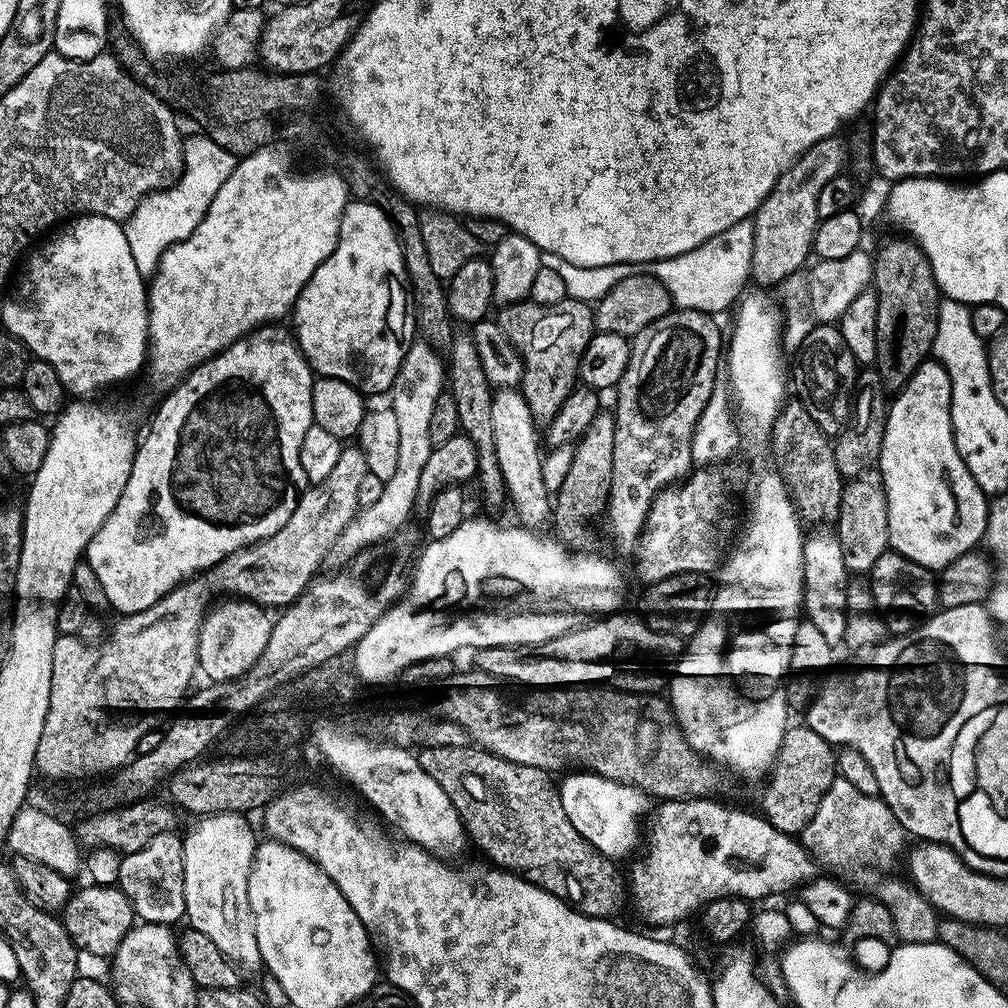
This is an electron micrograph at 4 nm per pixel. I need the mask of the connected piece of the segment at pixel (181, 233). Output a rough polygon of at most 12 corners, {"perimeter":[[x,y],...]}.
{"perimeter":[[207,134],[123,221],[138,274],[190,238],[237,158]]}

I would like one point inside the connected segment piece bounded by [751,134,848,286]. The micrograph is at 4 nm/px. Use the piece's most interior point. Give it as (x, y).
(785, 223)

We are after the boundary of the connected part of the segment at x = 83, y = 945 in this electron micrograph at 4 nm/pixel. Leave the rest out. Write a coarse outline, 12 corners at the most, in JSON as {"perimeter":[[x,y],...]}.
{"perimeter":[[117,885],[77,887],[62,913],[81,953],[112,958],[138,917]]}

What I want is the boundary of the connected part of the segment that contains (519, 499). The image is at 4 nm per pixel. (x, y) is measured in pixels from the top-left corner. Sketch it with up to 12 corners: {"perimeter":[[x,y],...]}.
{"perimeter":[[523,392],[490,402],[494,450],[521,525],[549,523],[538,425]]}

